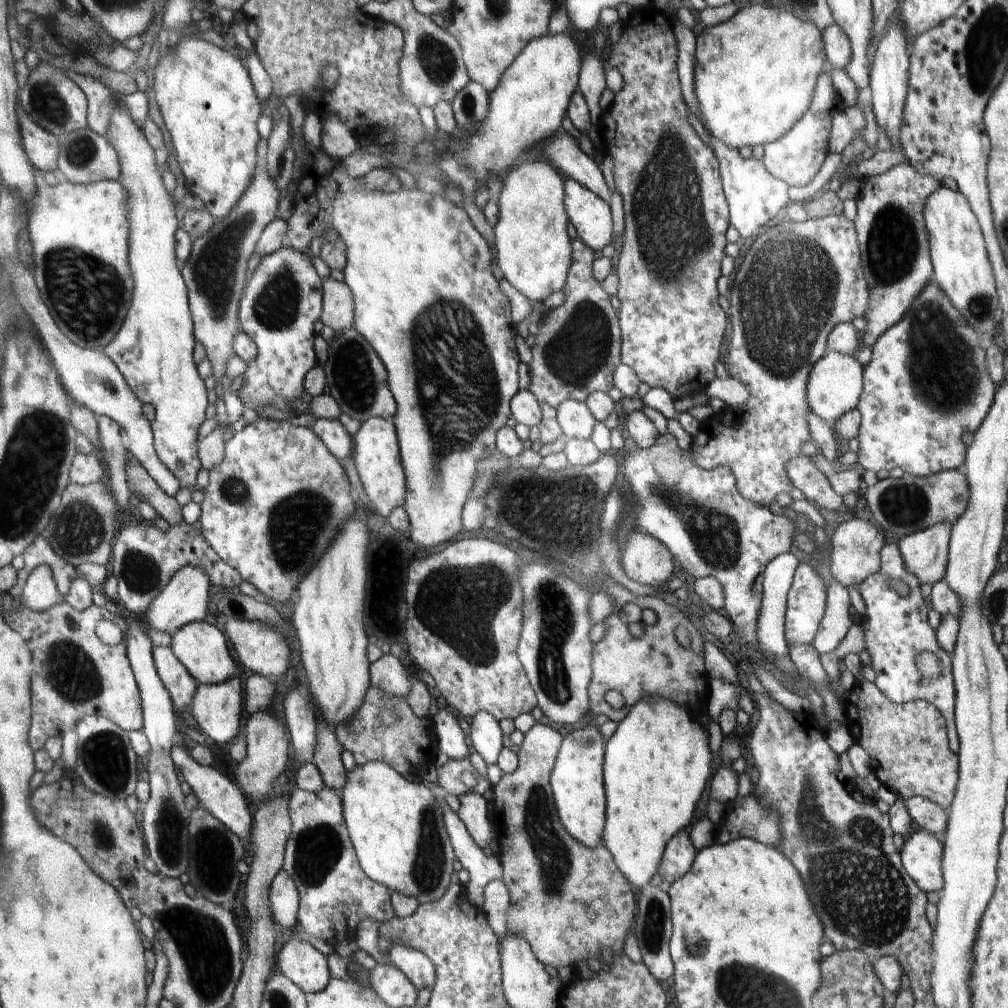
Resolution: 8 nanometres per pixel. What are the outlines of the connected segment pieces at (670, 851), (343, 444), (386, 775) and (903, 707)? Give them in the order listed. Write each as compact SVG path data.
M686 830L680 832L667 845L658 874L662 876L664 881L674 883L690 870L696 854L697 851L690 840L690 834Z
M316 418L310 429L339 460L352 455L353 438L339 420Z
M372 761L364 766L356 765L354 770L347 772L346 786L341 796L344 821L363 872L391 892L416 898L419 904L432 904L443 899L448 891L448 884L453 882L454 852L451 840L448 840L450 834L444 824L442 808L436 797L432 796L427 783L406 780L391 765Z
M861 680L850 690L843 710L853 743L868 752L871 776L875 777L881 786L900 799L918 797L932 800L948 812L958 790L959 756L951 751L950 742L947 740L946 718L934 704L918 699L899 704L888 698L874 682Z

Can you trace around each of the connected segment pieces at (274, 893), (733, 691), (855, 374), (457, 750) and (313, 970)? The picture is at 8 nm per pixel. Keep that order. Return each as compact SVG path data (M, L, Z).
M282 869L270 886L269 900L275 923L285 929L295 927L299 910L299 896L294 882Z
M712 678L710 680L710 700L708 711L713 722L718 723L719 717L725 708L733 709L736 713L742 709L751 716L756 709L756 704L748 691L740 686L728 684L724 680Z
M827 351L827 354L812 368L808 379L807 398L810 411L832 425L842 414L857 408L863 394L864 367L856 356Z
M448 707L438 708L431 720L436 728L440 751L450 760L469 758L468 736L461 730L455 713Z
M296 938L286 942L276 962L281 974L305 994L323 992L331 983L327 958L309 942Z

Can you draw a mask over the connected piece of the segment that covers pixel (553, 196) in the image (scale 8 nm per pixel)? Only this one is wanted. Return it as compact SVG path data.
M535 156L520 164L520 168L512 172L512 176L506 174L501 183L502 192L498 196L498 222L493 227L496 266L503 278L522 295L532 302L542 303L552 295L563 291L564 284L567 284L568 270L574 259L572 244L566 232L568 216L566 216L567 210L564 210L564 180L554 166L550 166L548 162L538 162Z

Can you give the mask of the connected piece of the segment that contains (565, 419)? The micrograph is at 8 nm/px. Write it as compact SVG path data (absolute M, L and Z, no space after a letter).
M573 399L563 402L558 410L558 420L566 439L589 440L596 423L586 402Z

